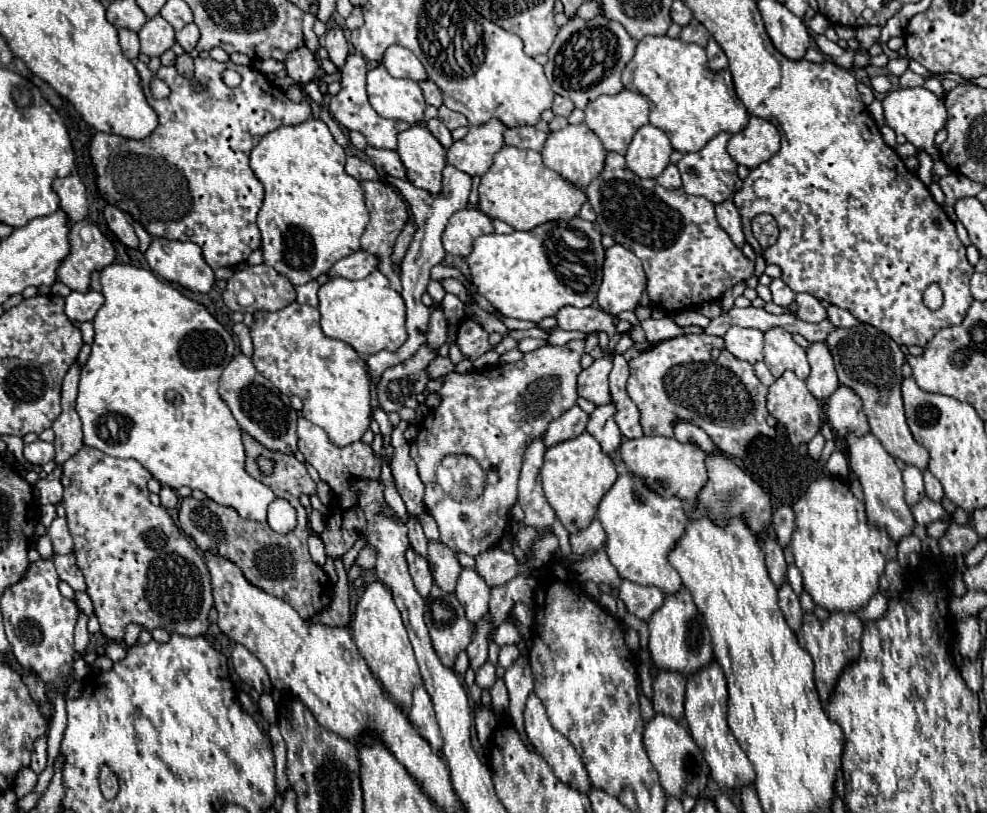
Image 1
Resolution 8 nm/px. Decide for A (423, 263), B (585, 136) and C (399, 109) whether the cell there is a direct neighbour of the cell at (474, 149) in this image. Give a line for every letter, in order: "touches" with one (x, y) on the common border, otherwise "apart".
A: touches (459, 170)
B: apart
C: apart

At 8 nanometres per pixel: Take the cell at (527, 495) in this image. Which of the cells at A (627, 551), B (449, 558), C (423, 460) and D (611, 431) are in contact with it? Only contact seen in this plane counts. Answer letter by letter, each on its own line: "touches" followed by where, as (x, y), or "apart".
A: apart
B: apart
C: touches (522, 464)
D: apart

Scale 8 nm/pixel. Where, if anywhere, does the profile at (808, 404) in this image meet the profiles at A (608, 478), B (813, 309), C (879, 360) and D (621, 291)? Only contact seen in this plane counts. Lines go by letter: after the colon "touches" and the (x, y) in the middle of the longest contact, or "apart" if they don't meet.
A: apart
B: apart
C: apart
D: apart

